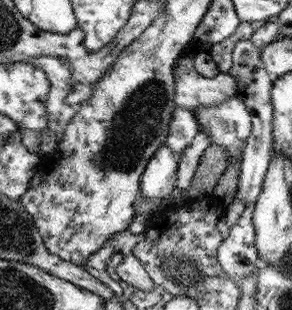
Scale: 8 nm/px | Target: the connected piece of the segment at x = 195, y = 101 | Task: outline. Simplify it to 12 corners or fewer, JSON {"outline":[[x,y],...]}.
{"outline":[[194,58],[173,70],[175,104],[190,114],[239,96],[229,73],[205,78]]}

